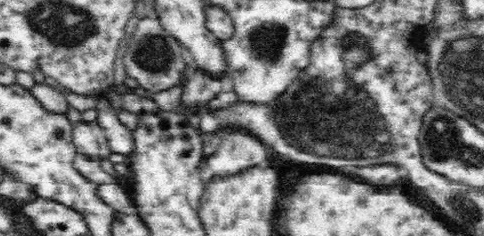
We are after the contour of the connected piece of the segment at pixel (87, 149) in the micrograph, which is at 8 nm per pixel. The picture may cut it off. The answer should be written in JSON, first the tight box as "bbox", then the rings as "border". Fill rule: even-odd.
{"bbox":[71,121,112,162],"border":[[[95,121],[91,123],[77,123],[73,127],[71,137],[74,150],[80,155],[100,162],[103,159],[108,159],[108,156],[112,154],[104,129],[98,126]]]}

